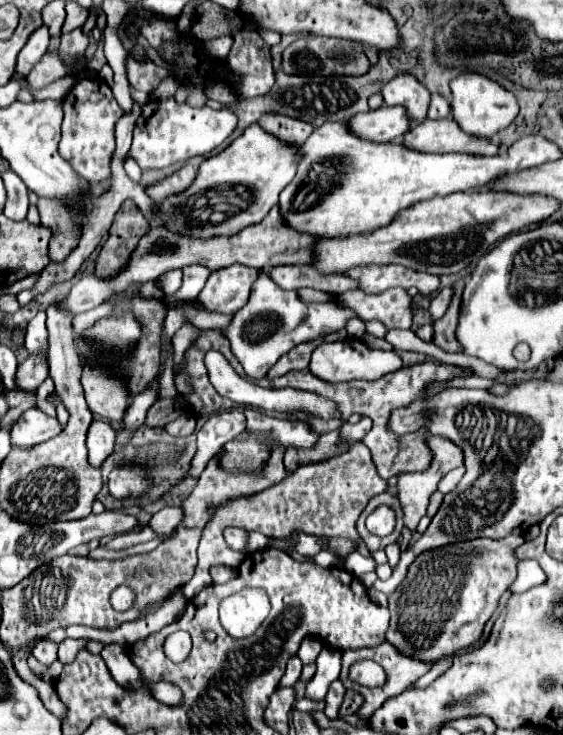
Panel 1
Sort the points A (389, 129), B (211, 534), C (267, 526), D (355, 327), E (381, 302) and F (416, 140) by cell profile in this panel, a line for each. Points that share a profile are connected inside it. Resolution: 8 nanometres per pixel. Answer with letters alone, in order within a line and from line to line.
A
B C
D
E
F

